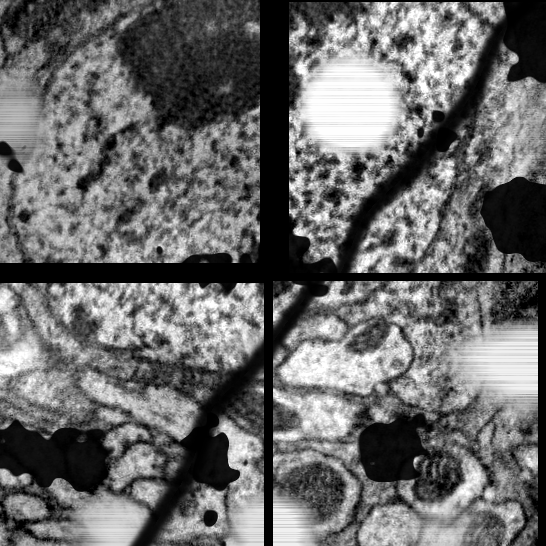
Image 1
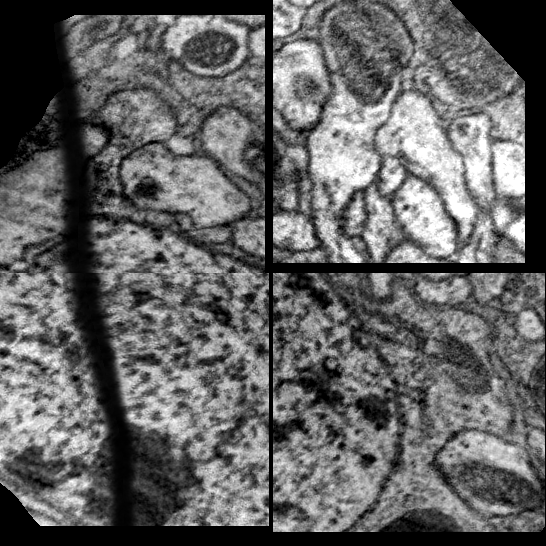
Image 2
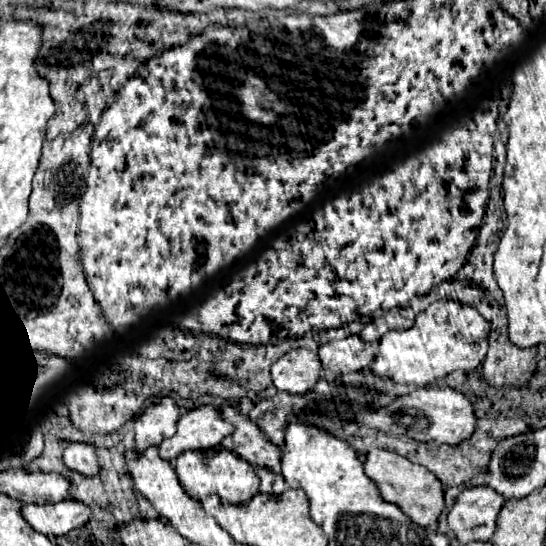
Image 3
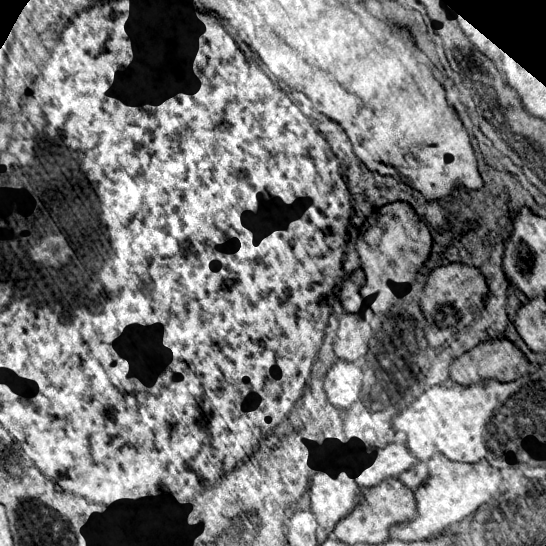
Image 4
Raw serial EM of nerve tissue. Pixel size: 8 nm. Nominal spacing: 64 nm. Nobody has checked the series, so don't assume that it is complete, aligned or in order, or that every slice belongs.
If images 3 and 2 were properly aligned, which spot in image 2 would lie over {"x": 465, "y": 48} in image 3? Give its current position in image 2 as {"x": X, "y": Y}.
{"x": 1, "y": 389}

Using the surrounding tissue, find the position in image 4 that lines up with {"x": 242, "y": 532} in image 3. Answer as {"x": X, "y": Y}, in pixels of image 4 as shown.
{"x": 428, "y": 524}

